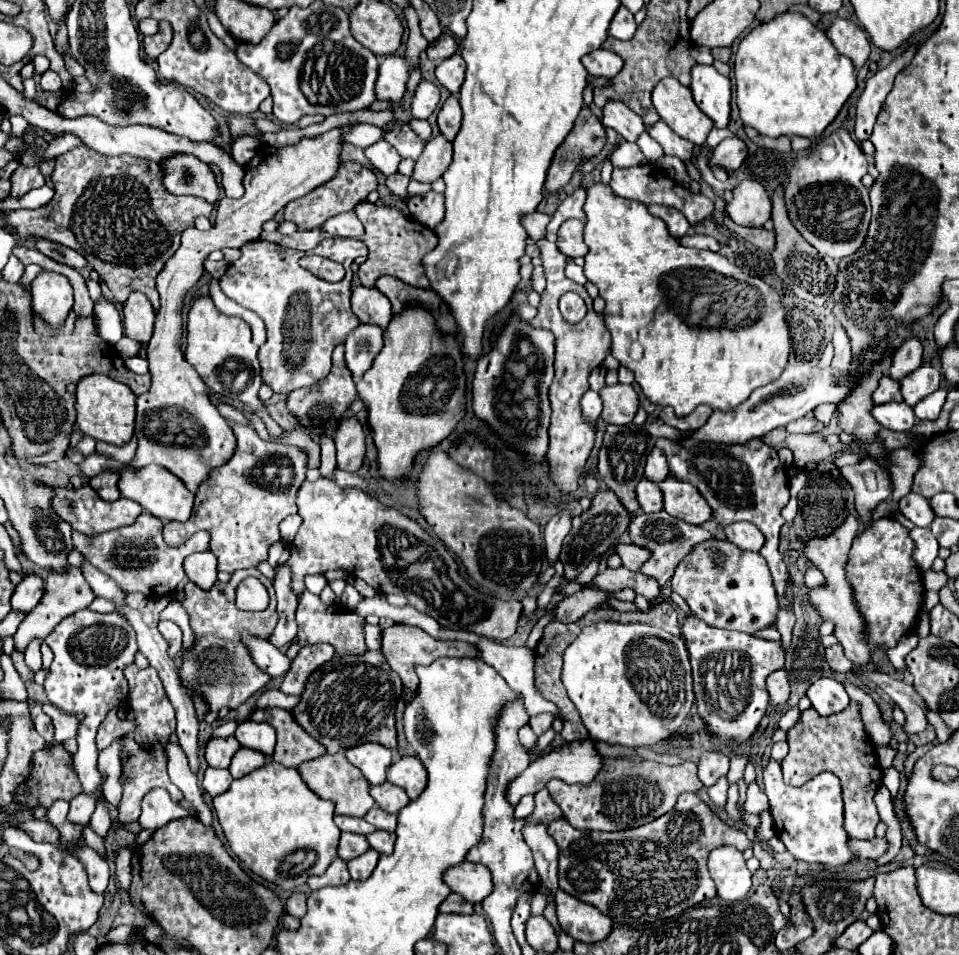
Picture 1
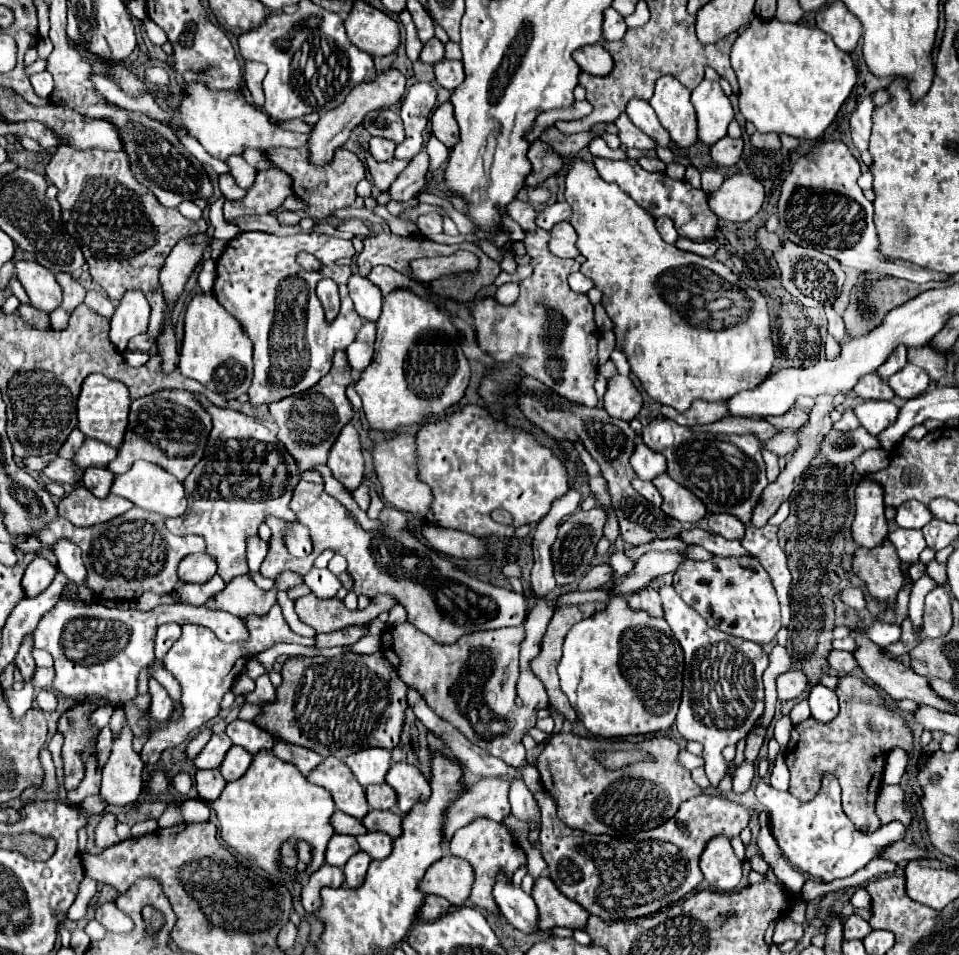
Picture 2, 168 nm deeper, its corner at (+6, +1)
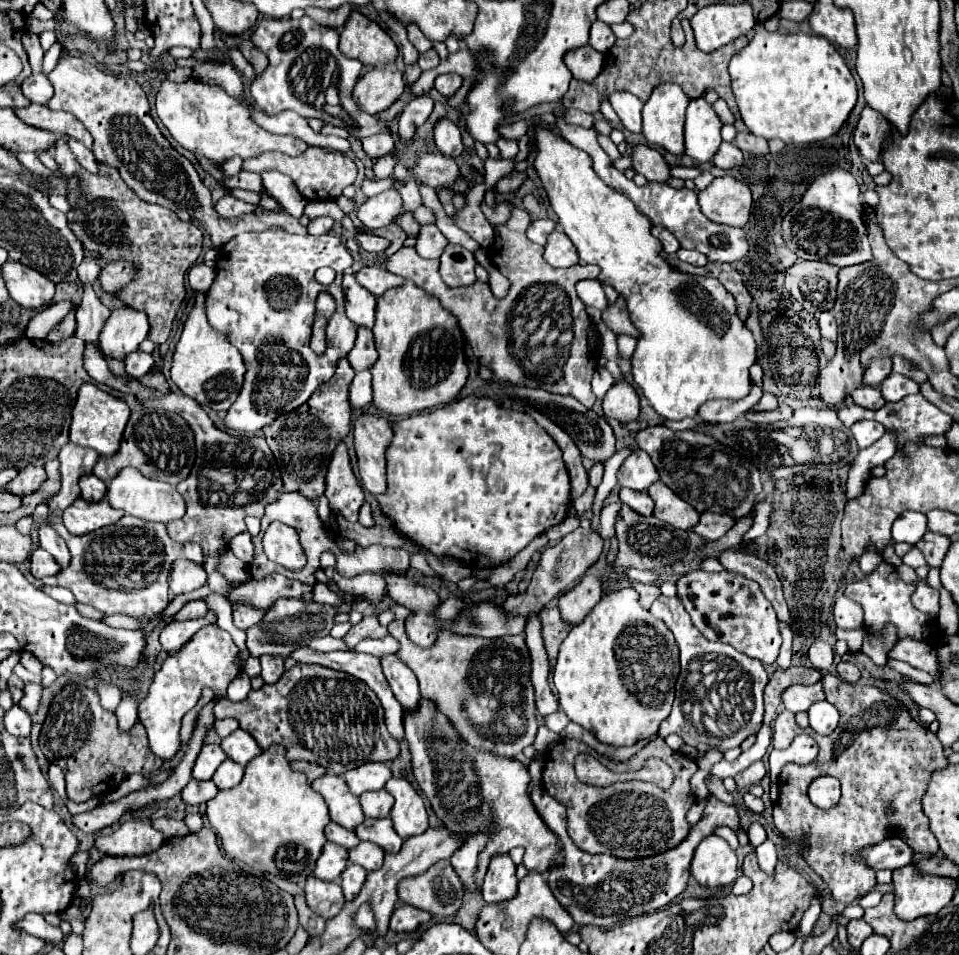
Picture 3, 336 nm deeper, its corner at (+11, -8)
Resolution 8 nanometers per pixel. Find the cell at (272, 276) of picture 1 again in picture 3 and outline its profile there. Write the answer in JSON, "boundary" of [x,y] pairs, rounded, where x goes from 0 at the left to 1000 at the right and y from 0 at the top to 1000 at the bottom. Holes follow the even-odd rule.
{"boundary":[[[289,238],[274,244],[249,244],[228,261],[226,290],[214,309],[216,332],[251,368],[258,384],[255,403],[235,437],[237,449],[266,453],[293,432],[316,424],[335,401],[347,395],[351,378],[366,368],[372,347],[372,340],[360,330],[356,303],[358,284],[366,275],[366,265],[349,246],[301,246]],[[333,280],[347,280],[351,284],[345,298],[331,296],[328,284]],[[335,305],[343,305],[349,311],[351,326],[347,330],[347,355],[343,355],[337,372],[328,372],[322,355],[328,313]]]}

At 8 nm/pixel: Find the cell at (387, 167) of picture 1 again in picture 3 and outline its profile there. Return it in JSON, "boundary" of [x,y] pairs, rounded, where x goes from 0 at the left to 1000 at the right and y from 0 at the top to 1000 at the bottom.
{"boundary":[[[397,139],[397,141],[387,141],[387,143],[379,146],[379,156],[389,166],[404,162],[410,156],[410,152],[412,152],[410,139]]]}

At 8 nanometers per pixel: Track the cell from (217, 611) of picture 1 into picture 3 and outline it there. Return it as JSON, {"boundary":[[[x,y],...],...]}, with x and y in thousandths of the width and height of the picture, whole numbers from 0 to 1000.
{"boundary":[[[281,602],[278,606],[266,608],[262,606],[260,610],[253,610],[249,615],[245,615],[239,621],[239,629],[241,631],[260,631],[262,636],[268,638],[278,638],[285,636],[285,631],[293,625],[314,625],[316,621],[322,621],[326,615],[312,610],[310,606],[299,606],[295,602]]]}

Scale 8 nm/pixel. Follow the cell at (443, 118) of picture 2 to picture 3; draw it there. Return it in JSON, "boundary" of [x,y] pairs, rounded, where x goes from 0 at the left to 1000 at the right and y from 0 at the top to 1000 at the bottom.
{"boundary":[[[460,123],[454,133],[452,133],[452,143],[454,143],[454,152],[462,162],[468,164],[479,164],[485,156],[483,148],[481,148],[481,137],[479,133],[468,127],[466,123]]]}

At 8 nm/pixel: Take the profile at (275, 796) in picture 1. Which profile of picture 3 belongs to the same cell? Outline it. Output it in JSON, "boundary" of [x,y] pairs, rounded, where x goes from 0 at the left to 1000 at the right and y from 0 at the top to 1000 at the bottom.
{"boundary":[[[287,780],[260,797],[253,818],[247,824],[228,828],[220,839],[216,839],[216,858],[230,876],[233,889],[241,899],[261,907],[266,902],[273,911],[282,912],[283,909],[285,916],[294,917],[294,911],[287,904],[289,891],[299,885],[306,885],[308,889],[314,887],[318,891],[318,910],[303,916],[308,918],[306,923],[318,923],[326,914],[335,887],[341,881],[337,868],[345,860],[335,832],[324,826],[316,809],[301,803],[295,782]]]}

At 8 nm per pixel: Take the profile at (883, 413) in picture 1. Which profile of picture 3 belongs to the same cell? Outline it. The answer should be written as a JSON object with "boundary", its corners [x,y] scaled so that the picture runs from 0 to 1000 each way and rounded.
{"boundary":[[[894,441],[887,447],[887,453],[894,460],[896,470],[902,470],[902,468],[910,466],[923,453],[923,447],[919,447],[919,443],[914,443],[914,441]]]}

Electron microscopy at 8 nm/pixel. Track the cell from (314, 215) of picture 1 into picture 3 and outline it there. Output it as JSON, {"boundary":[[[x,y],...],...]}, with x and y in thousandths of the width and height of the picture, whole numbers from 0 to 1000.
{"boundary":[[[320,154],[320,158],[312,164],[301,164],[301,162],[293,162],[293,160],[276,160],[276,162],[270,162],[266,166],[260,166],[253,171],[253,177],[258,179],[266,179],[266,181],[272,181],[272,179],[278,179],[278,177],[285,177],[285,179],[291,179],[291,181],[297,181],[306,187],[308,196],[314,200],[314,204],[318,204],[318,208],[322,210],[349,210],[360,196],[368,194],[370,185],[372,185],[372,175],[368,171],[368,166],[360,160],[353,160],[353,158],[341,158],[337,154]]]}

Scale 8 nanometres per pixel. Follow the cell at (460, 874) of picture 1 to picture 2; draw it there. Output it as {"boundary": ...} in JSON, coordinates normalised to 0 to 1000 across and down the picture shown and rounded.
{"boundary":[[[463,894],[444,911],[436,930],[442,936],[465,940],[471,949],[482,949],[490,938],[492,926],[494,926],[492,907],[482,898]]]}

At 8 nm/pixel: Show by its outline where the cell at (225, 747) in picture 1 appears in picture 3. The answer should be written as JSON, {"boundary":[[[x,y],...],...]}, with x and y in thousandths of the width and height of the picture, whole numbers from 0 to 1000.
{"boundary":[[[212,780],[201,803],[201,816],[220,816],[228,799],[235,797],[235,793],[237,791],[228,780]]]}

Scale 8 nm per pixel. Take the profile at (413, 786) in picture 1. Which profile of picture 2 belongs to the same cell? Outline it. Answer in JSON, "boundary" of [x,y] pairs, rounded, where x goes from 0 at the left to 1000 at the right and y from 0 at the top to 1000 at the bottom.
{"boundary":[[[421,798],[409,800],[409,804],[403,810],[403,819],[415,831],[415,846],[419,854],[425,852],[432,842],[444,840],[448,836],[448,821],[434,802]]]}

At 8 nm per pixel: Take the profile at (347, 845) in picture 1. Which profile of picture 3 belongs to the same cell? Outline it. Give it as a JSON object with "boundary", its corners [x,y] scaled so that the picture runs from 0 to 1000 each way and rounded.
{"boundary":[[[341,881],[337,885],[335,897],[331,899],[328,918],[337,920],[337,923],[349,923],[358,914],[360,908],[362,908],[362,889]]]}

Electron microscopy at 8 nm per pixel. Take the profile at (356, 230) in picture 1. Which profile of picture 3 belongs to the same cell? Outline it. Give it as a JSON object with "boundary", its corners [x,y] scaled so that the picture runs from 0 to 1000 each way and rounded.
{"boundary":[[[372,244],[370,252],[383,263],[383,265],[399,265],[406,257],[406,252],[401,248],[393,248],[393,246],[385,246],[385,244]]]}

